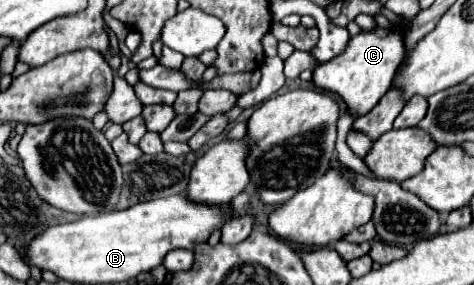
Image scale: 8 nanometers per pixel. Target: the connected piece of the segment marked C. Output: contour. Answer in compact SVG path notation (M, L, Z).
M376 27L374 31L368 31L368 33L362 31L348 41L348 47L344 49L344 53L340 53L338 57L314 69L312 83L322 91L338 95L346 103L348 113L354 117L360 117L360 115L366 115L390 89L402 57L404 57L404 45L396 29L386 31Z

